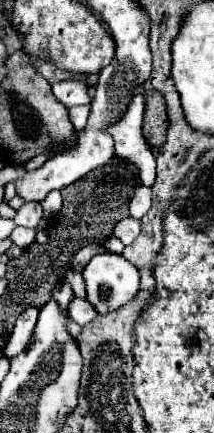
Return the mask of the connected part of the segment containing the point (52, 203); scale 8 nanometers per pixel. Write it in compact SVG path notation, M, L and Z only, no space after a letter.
M52 190L52 192L46 196L46 200L44 200L44 218L54 216L60 208L62 208L62 196L60 196L60 190Z

